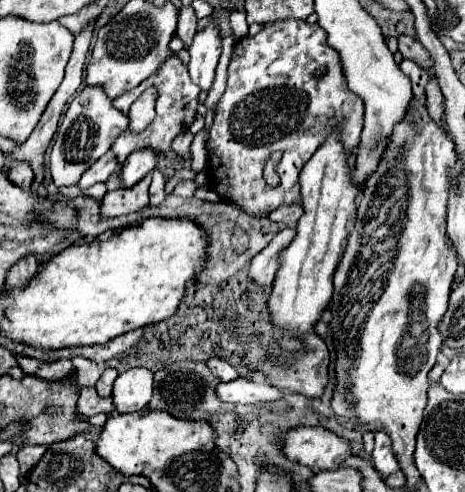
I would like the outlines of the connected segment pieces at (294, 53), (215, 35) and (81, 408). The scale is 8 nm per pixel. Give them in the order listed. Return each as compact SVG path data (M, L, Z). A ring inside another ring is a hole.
M292 18L264 24L264 30L260 34L240 38L234 46L234 54L228 66L228 86L216 106L214 124L210 128L210 138L206 144L208 166L212 168L212 188L222 200L234 202L246 214L264 218L282 204L300 202L298 172L314 154L314 150L324 142L324 136L328 136L332 130L342 130L340 140L344 142L344 146L356 148L360 142L362 122L364 104L346 86L346 76L342 74L340 66L340 54L328 46L326 32L322 32L320 26ZM318 68L324 68L322 76L314 76ZM276 150L284 150L275 168L279 175L284 174L284 180L274 188L266 184L266 180L262 178L262 170L270 154Z
M210 22L204 30L200 30L194 36L194 42L190 46L190 64L188 72L192 82L208 92L214 82L214 70L220 58L220 32L214 22Z
M82 386L80 388L80 398L78 398L78 414L82 414L82 416L86 416L86 418L90 418L90 416L96 416L96 414L100 414L100 412L104 412L104 414L110 414L112 412L112 398L100 398L98 394L96 394L96 390L94 388L86 388L86 386Z

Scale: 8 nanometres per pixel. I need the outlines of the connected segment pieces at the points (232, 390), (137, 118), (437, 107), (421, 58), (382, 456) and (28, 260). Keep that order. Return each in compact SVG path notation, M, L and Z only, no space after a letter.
M236 378L228 384L220 382L216 386L216 394L222 402L238 402L238 404L258 404L282 398L282 392L278 388L270 384L250 382L246 378Z
M154 86L144 90L140 94L140 98L130 106L130 130L132 132L142 132L146 126L150 126L150 122L154 120L156 114L156 94L154 94Z
M430 82L428 84L428 112L430 116L436 120L436 122L442 122L442 116L444 116L444 96L438 88L438 82Z
M398 36L398 50L404 58L418 62L426 70L430 70L432 64L434 64L430 60L430 54L426 52L426 48L420 44L420 40L416 40L412 36Z
M376 432L376 446L372 452L372 460L374 460L374 468L384 476L398 472L398 458L394 458L390 436L386 432Z
M26 256L22 258L18 264L14 264L10 268L10 274L6 276L6 286L12 288L22 288L26 284L30 284L30 280L38 274L38 262L34 256Z

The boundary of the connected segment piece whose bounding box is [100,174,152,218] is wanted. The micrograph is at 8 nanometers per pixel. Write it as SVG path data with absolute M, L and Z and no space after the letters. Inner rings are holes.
M152 174L144 176L132 188L106 192L106 196L104 196L102 204L100 204L102 214L106 218L110 218L110 216L122 216L122 214L130 214L130 212L138 212L140 208L146 208L148 206L150 180L152 180Z

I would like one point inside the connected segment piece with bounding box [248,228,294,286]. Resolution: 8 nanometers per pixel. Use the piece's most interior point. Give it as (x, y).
(262, 268)

